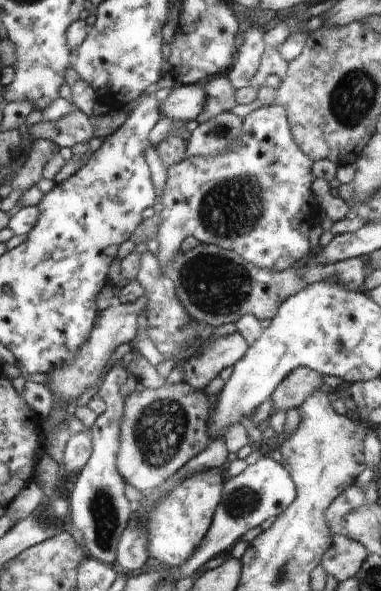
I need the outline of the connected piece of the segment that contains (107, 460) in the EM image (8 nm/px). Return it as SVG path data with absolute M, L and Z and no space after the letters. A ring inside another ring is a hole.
M122 358L118 359L106 373L97 395L104 400L104 411L98 415L88 431L91 437L92 451L84 469L78 473L76 481L69 487L70 500L68 514L74 529L82 531L84 552L100 562L115 566L117 545L124 533L125 526L133 515L133 507L126 499L126 482L116 465L120 449L120 423L124 415L124 400L136 392L137 378L126 369Z

